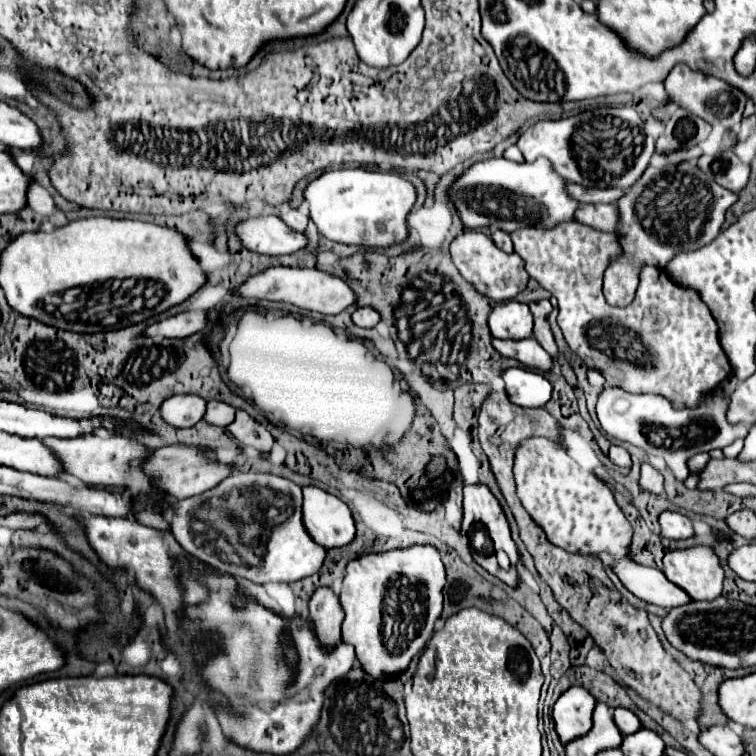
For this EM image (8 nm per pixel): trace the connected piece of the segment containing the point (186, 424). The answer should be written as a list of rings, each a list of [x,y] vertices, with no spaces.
[[[176,394],[164,400],[160,414],[162,418],[176,428],[192,428],[204,418],[206,400],[194,394]]]

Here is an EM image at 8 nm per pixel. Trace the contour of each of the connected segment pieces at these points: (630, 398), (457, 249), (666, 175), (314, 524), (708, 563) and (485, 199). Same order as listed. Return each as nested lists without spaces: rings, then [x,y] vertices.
[[[736,376],[726,378],[696,408],[690,408],[690,406],[674,408],[672,402],[668,402],[668,398],[660,398],[660,394],[632,394],[632,392],[620,390],[620,386],[604,386],[596,404],[596,412],[602,424],[602,430],[608,436],[618,438],[622,442],[630,442],[646,450],[648,454],[662,456],[668,468],[672,470],[672,474],[678,480],[686,480],[688,460],[694,454],[710,452],[714,448],[726,448],[736,438],[746,438],[748,428],[742,422],[738,426],[732,426],[726,420],[728,402],[736,386],[738,386]]]
[[[466,230],[464,234],[456,236],[450,244],[450,254],[452,260],[456,264],[456,268],[460,270],[460,274],[472,282],[472,286],[476,286],[476,290],[480,290],[480,294],[488,296],[494,302],[504,302],[504,300],[512,300],[514,296],[518,296],[520,292],[526,290],[530,276],[524,270],[524,260],[512,252],[506,254],[502,252],[494,240],[478,230]]]
[[[696,162],[676,166],[648,166],[642,178],[618,200],[620,230],[618,238],[624,254],[614,260],[604,274],[604,296],[610,306],[628,306],[638,288],[642,264],[664,268],[668,260],[684,250],[696,250],[712,242],[724,224],[726,210],[736,202],[736,194],[716,186]]]
[[[304,486],[302,492],[302,514],[308,534],[324,548],[346,546],[356,532],[348,506],[316,486]]]
[[[700,544],[666,552],[664,574],[668,574],[670,582],[684,588],[692,600],[714,600],[722,594],[724,568],[710,546]]]
[[[506,158],[476,162],[452,184],[450,200],[458,208],[466,228],[488,228],[496,224],[506,232],[528,226],[552,230],[560,222],[576,220],[576,210],[580,208],[566,192],[566,180],[552,170],[548,158],[538,158],[532,164],[518,164]]]

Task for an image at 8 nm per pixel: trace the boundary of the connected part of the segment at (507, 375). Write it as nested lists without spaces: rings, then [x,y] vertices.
[[[508,368],[502,372],[506,382],[508,398],[518,406],[538,408],[544,406],[552,396],[552,384],[536,370],[530,368]]]

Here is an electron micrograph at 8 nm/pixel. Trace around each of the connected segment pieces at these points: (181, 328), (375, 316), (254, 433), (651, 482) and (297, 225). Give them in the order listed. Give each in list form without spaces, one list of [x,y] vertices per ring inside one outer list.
[[[188,310],[178,316],[154,322],[146,328],[146,336],[164,336],[164,338],[188,338],[208,324],[208,310]]]
[[[370,306],[366,308],[356,308],[352,312],[352,322],[360,328],[374,328],[380,322],[380,314],[376,310],[372,310]]]
[[[236,410],[236,420],[232,422],[232,426],[228,426],[228,430],[242,446],[252,446],[264,454],[272,450],[272,434],[244,410]]]
[[[644,462],[640,469],[640,486],[652,494],[664,492],[664,478],[656,468]]]
[[[288,210],[288,212],[284,212],[282,220],[288,222],[288,226],[292,226],[292,230],[296,230],[296,232],[304,232],[306,224],[308,224],[308,216],[302,214],[300,210]]]

